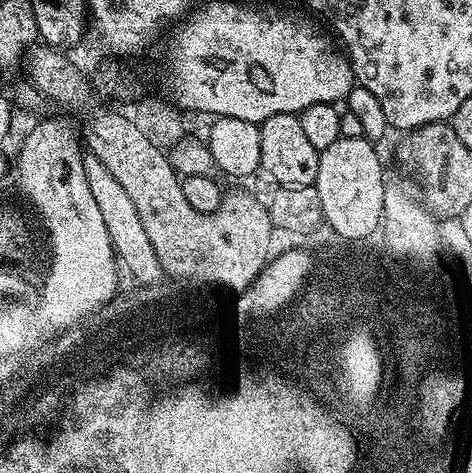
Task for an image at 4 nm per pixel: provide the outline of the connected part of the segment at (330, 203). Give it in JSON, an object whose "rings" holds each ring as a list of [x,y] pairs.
{"rings":[[[340,136],[327,150],[320,152],[319,174],[317,175],[316,190],[319,201],[322,203],[322,214],[324,221],[334,227],[342,239],[348,242],[354,240],[365,240],[373,231],[378,231],[379,223],[382,221],[385,211],[385,168],[381,165],[381,156],[376,152],[374,141],[366,140],[364,136],[359,138],[347,138]]]}

